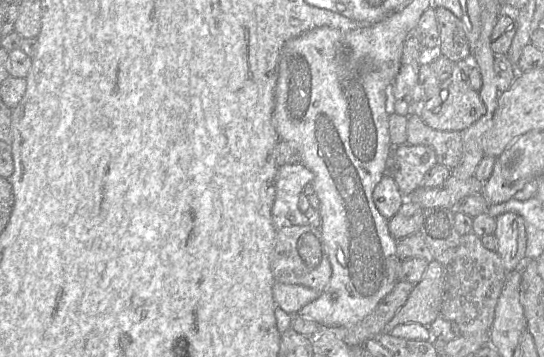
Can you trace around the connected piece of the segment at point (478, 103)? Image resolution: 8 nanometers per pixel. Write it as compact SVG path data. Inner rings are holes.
M470 60L456 62L451 76L440 84L436 94L419 106L417 114L426 125L439 131L462 132L485 114L486 107L479 92L470 85L469 73L471 69Z

